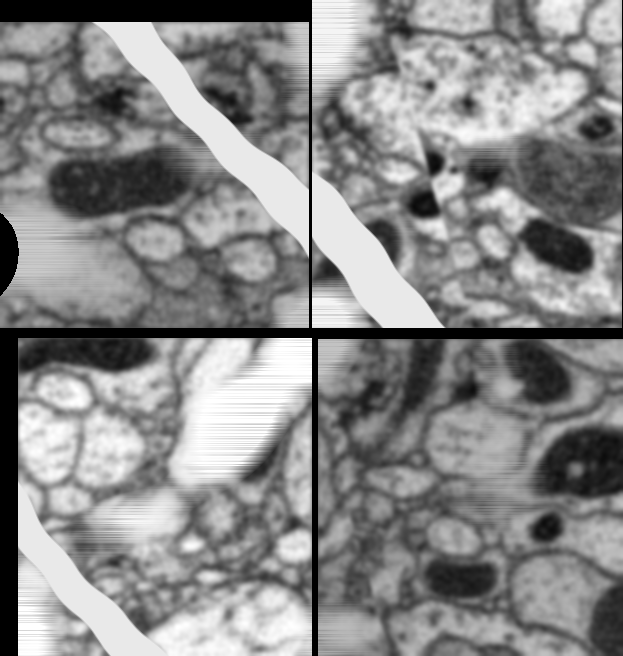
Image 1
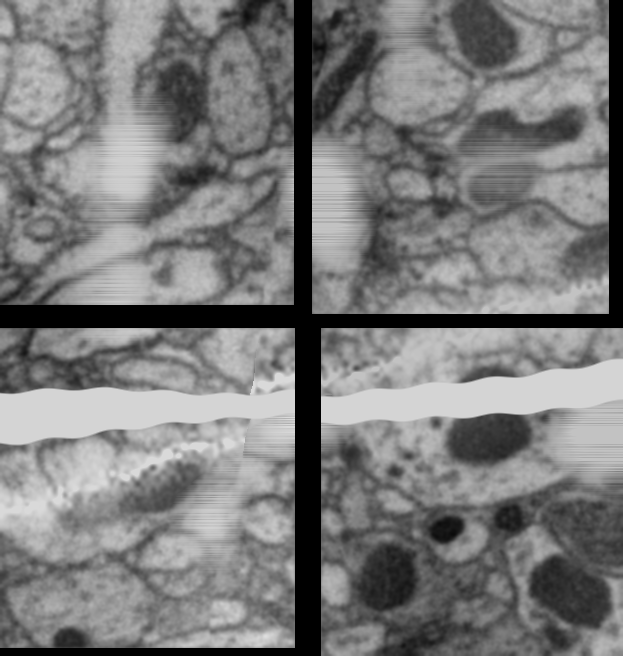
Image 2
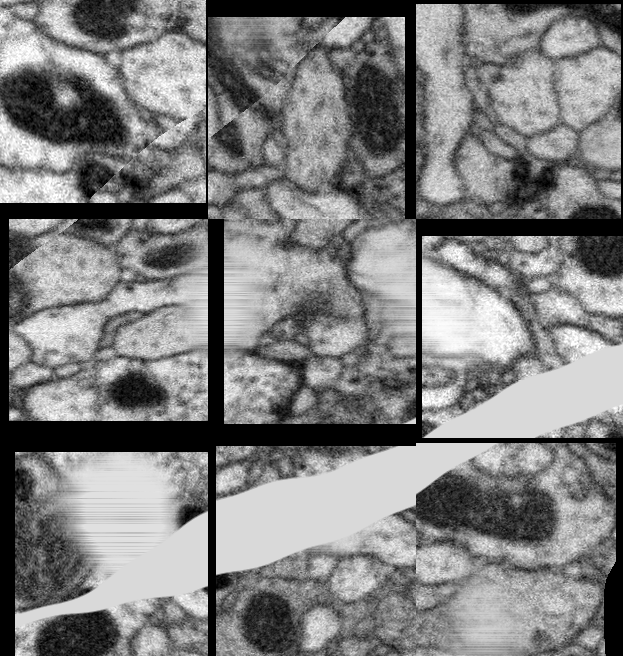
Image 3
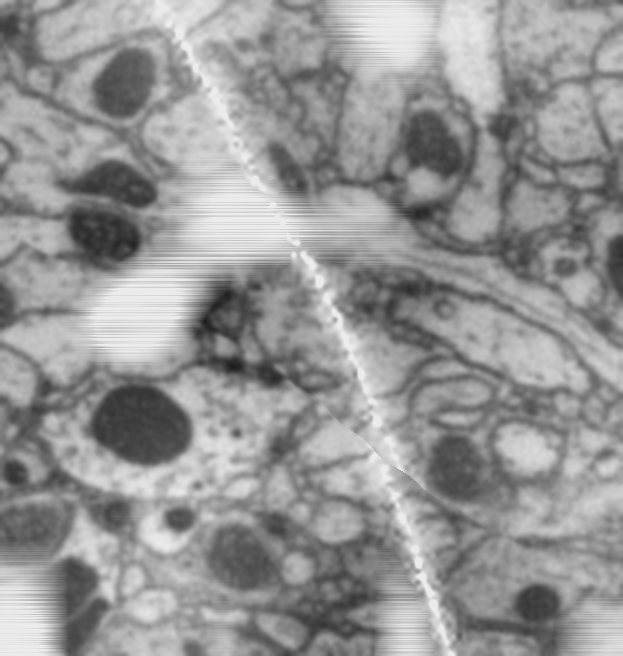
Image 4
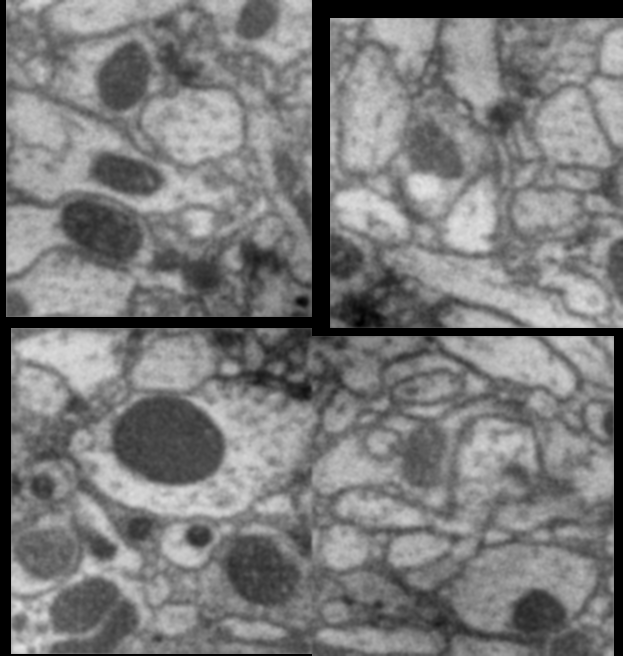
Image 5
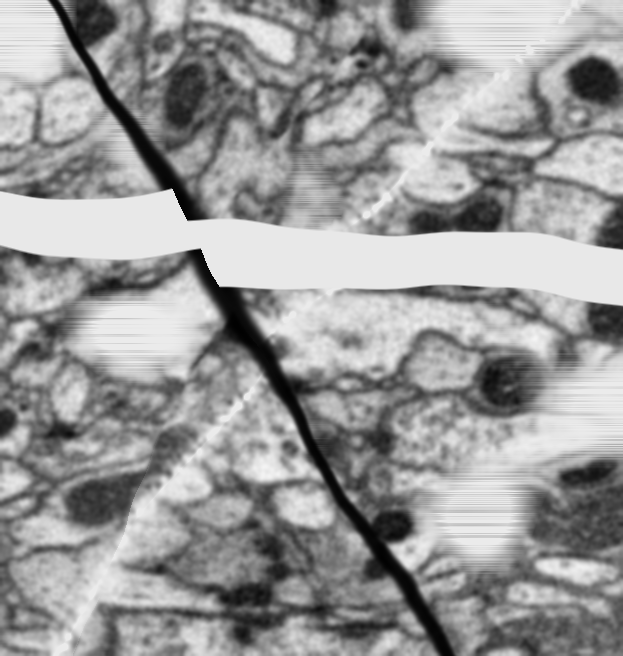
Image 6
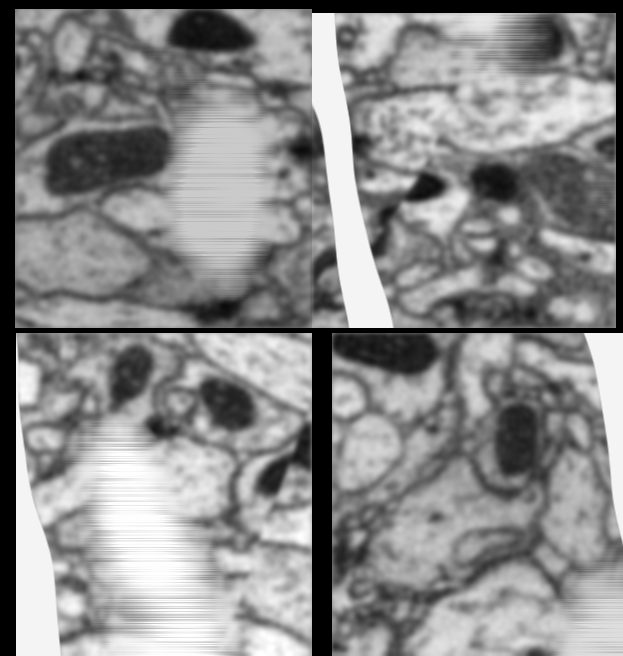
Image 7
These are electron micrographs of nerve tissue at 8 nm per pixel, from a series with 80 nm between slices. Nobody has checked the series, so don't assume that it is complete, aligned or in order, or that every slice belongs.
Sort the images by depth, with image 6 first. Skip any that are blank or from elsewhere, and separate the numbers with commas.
6, 7, 1, 3, 2, 4, 5

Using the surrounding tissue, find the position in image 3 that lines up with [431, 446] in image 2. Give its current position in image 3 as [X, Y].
[195, 404]

